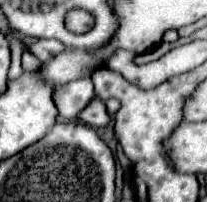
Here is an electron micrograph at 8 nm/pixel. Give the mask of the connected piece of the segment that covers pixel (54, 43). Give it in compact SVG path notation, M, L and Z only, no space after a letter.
M37 40L33 44L29 44L29 50L41 60L41 62L49 62L53 56L65 52L65 44L59 40Z

